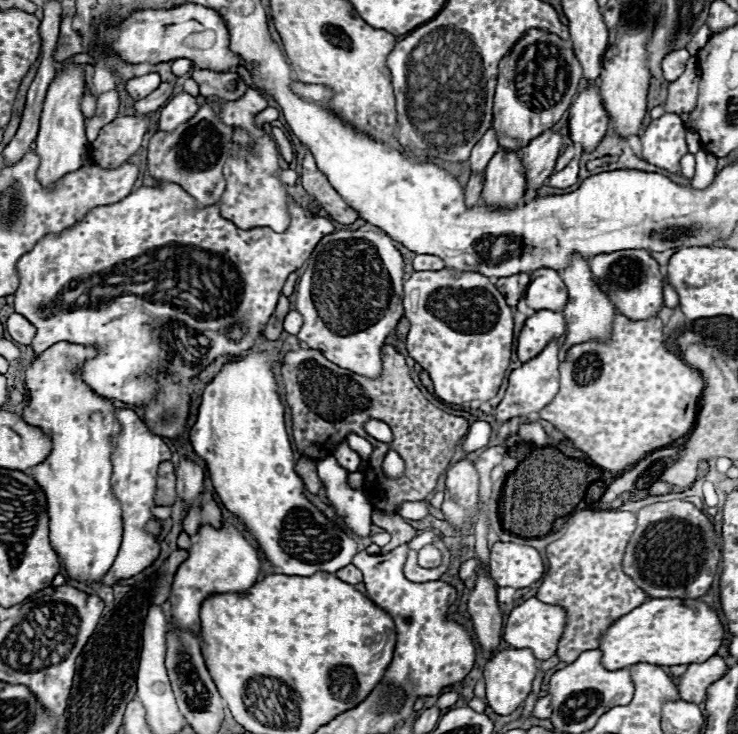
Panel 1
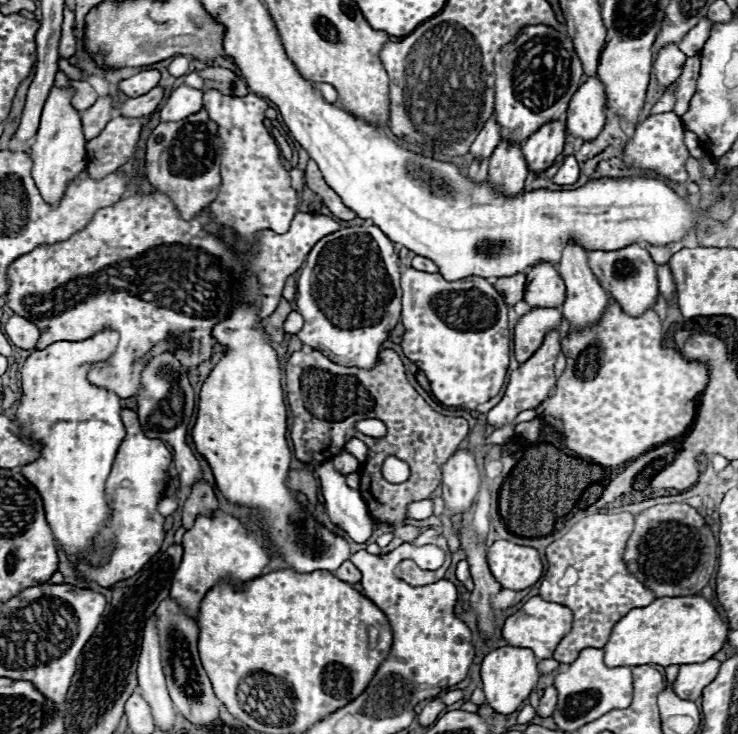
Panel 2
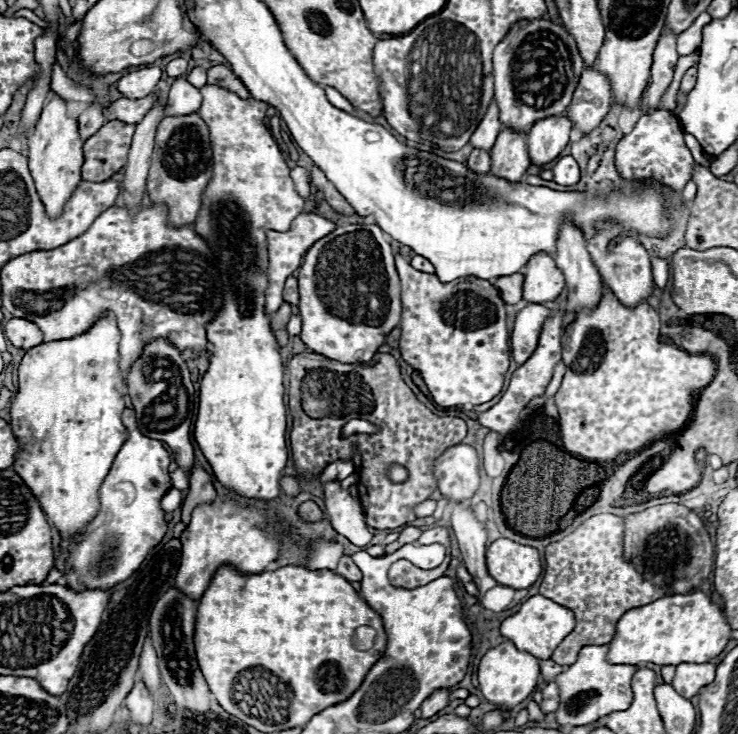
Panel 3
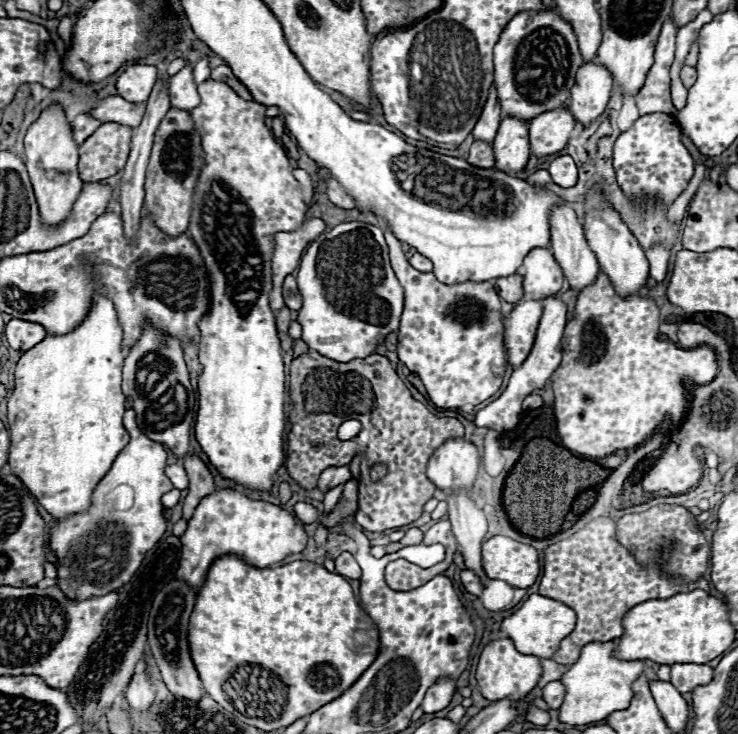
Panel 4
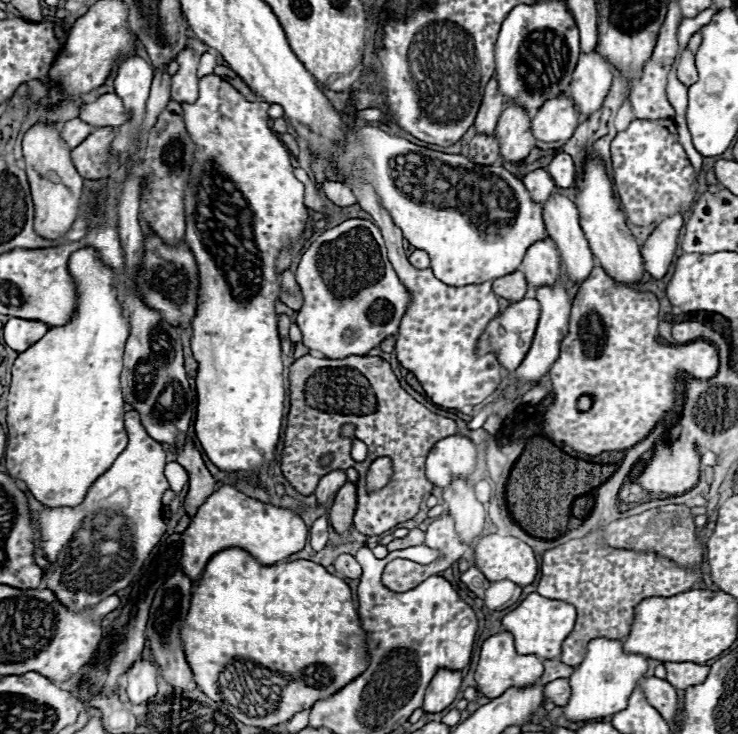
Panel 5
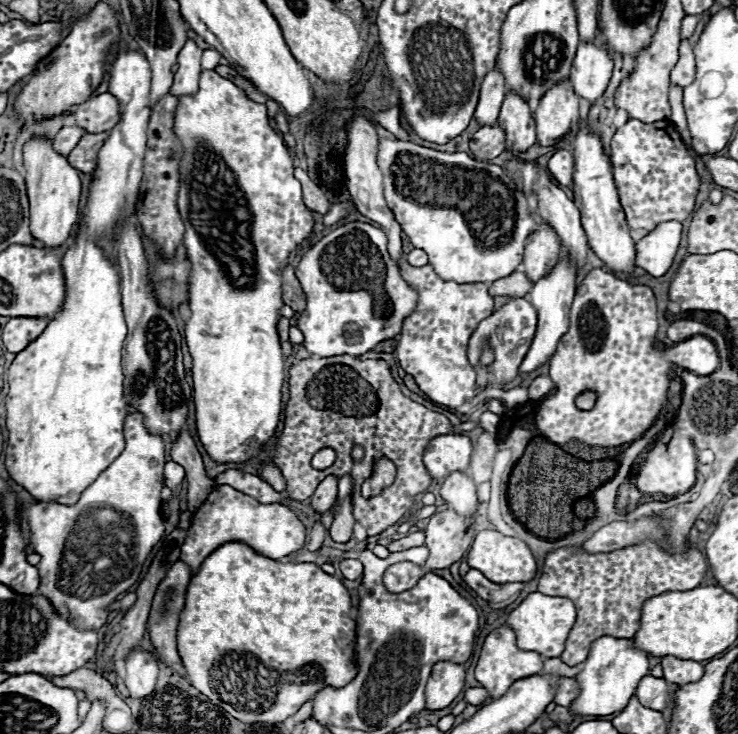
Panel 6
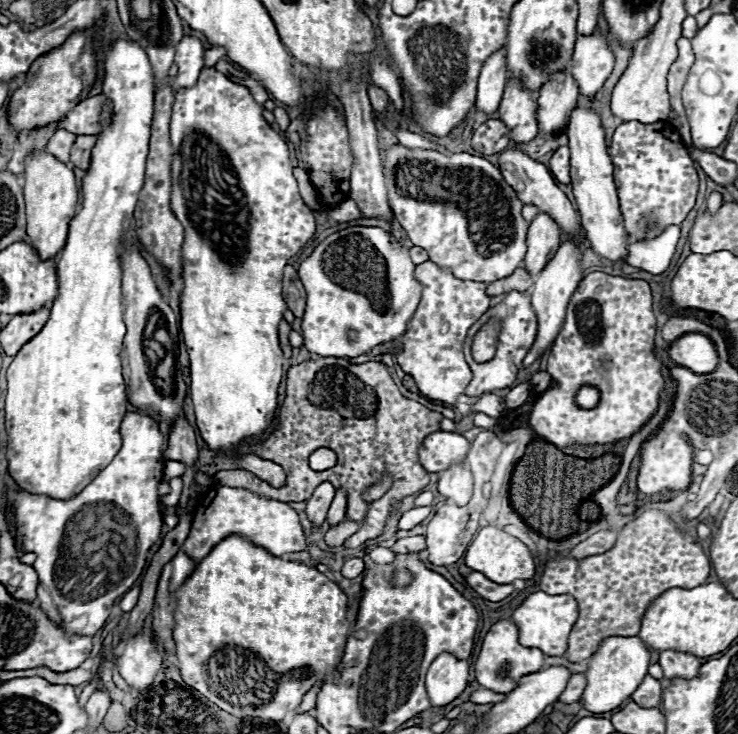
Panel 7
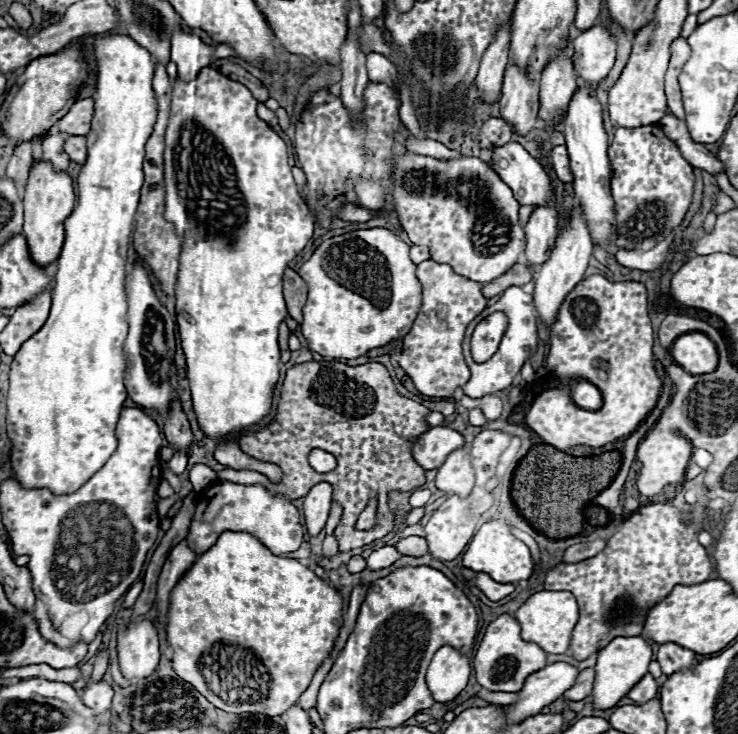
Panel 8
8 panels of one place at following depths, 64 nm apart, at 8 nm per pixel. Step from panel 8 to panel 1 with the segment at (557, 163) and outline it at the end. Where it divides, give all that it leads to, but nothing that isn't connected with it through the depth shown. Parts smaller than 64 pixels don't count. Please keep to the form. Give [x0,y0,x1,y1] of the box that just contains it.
[548,158,578,188]

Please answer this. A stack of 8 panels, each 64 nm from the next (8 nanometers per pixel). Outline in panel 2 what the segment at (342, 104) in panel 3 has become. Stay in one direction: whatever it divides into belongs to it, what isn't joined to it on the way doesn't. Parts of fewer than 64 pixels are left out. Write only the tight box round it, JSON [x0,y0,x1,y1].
[314,83,338,104]

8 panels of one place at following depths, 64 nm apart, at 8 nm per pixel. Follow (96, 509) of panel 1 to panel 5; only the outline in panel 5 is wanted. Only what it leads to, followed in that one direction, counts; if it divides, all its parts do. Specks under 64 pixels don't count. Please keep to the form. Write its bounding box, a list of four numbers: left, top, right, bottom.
[6,248,128,508]

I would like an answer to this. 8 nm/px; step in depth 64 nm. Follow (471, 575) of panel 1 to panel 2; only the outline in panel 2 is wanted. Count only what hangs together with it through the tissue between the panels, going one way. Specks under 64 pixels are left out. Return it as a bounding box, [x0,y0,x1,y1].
[456,560,474,590]

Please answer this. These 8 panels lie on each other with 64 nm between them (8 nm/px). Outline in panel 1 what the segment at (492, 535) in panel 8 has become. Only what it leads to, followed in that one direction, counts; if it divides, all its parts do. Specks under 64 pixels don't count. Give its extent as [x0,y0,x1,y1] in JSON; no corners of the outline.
[490,542,544,588]

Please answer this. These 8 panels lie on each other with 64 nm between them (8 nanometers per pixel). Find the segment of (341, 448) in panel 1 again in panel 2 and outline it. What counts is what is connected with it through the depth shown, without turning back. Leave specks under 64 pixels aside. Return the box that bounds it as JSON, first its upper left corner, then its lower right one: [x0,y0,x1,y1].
[332,450,360,476]

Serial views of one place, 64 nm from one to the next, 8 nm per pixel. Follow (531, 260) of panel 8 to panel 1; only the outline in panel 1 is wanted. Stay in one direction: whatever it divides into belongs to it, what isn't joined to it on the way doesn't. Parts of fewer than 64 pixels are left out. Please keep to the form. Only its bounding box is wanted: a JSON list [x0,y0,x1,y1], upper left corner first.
[526,268,568,312]

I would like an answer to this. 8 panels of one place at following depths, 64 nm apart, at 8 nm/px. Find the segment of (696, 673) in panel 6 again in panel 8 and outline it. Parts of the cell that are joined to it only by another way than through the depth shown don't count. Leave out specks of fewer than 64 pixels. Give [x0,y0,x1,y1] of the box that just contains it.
[658,644,696,676]

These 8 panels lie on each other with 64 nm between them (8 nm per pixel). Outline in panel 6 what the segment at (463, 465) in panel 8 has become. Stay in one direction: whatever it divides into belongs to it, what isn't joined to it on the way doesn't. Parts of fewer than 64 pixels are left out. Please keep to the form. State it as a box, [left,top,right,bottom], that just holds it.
[440,472,478,520]

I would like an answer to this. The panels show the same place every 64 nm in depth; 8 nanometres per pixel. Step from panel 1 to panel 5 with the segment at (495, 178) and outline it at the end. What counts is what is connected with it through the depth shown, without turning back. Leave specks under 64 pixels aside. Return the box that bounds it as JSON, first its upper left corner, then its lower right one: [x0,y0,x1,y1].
[496,106,534,164]

